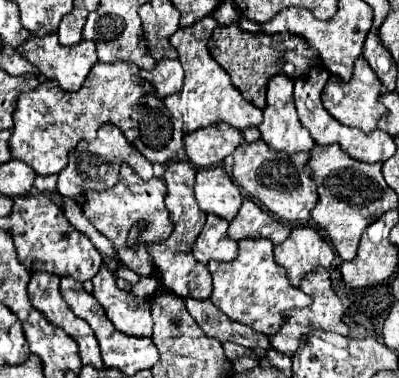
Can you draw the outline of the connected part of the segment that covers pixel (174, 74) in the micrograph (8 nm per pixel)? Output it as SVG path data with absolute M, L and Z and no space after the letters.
M159 60L153 70L141 70L139 76L153 84L159 98L171 96L183 86L183 68L179 60Z

